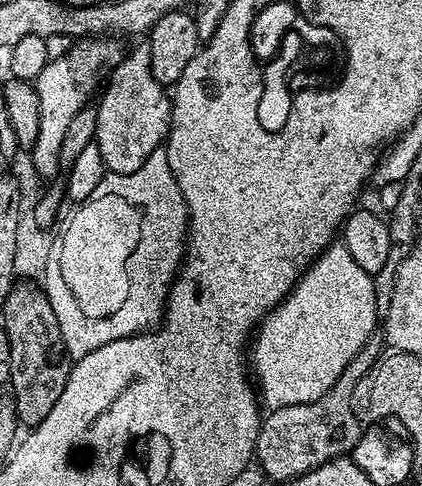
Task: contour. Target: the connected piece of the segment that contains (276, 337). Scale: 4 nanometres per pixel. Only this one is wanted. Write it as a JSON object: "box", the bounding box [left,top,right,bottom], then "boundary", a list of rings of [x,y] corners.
{"box":[251,243,378,410],"boundary":[[[344,243],[330,244],[306,267],[289,295],[270,311],[256,329],[251,344],[251,372],[259,389],[260,403],[272,410],[283,406],[310,404],[323,398],[323,394],[335,386],[348,363],[359,355],[378,328],[374,277],[363,270],[363,266],[355,263],[355,258],[351,258],[351,250],[347,250]]]}

